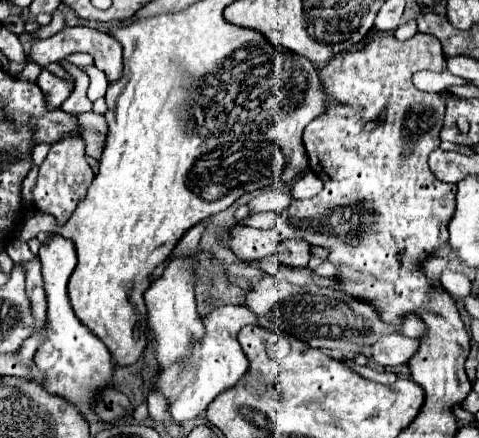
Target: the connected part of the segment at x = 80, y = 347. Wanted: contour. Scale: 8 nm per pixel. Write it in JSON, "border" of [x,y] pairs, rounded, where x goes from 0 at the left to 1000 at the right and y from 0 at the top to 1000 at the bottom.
{"border":[[[109,539],[84,562],[79,589],[88,598],[88,635],[92,635],[92,667],[96,667],[96,689],[100,689],[100,758],[92,785],[75,799],[71,826],[75,840],[88,849],[92,868],[84,872],[96,895],[134,909],[138,918],[154,922],[171,954],[180,963],[196,959],[196,936],[192,927],[200,922],[200,909],[213,890],[234,881],[234,858],[238,858],[238,822],[221,785],[188,758],[184,744],[175,744],[146,694],[142,680],[142,635],[159,612],[159,575],[154,557],[146,548],[134,548],[129,539]]]}

